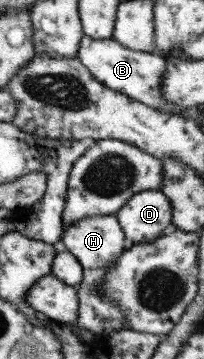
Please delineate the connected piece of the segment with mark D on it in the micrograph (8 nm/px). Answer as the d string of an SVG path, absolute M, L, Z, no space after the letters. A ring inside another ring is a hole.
M160 190L134 194L116 212L127 243L141 244L167 235L172 226L169 199Z

